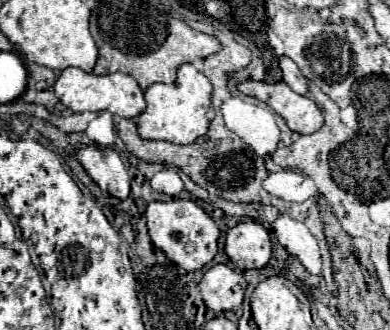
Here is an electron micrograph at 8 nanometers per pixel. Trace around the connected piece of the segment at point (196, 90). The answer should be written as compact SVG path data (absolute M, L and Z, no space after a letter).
M185 63L179 67L175 83L171 85L155 83L145 91L147 109L139 115L137 131L143 139L161 139L161 141L179 143L179 145L193 143L201 135L205 135L209 129L207 113L211 107L211 97L213 97L211 81L201 71L197 71L193 65Z

